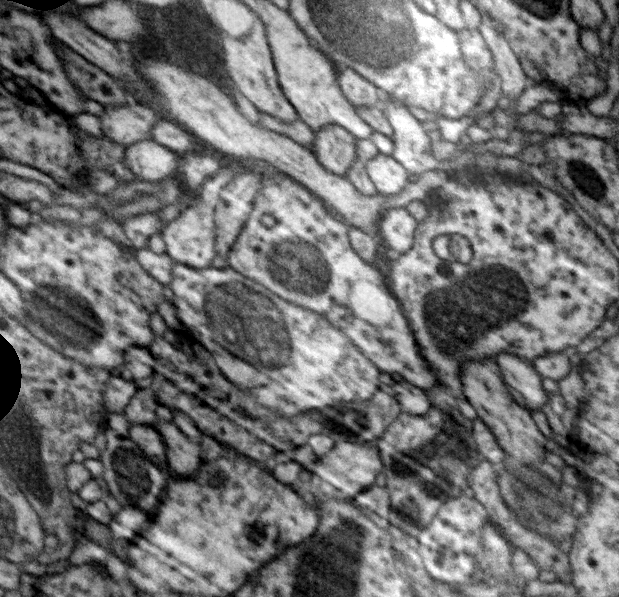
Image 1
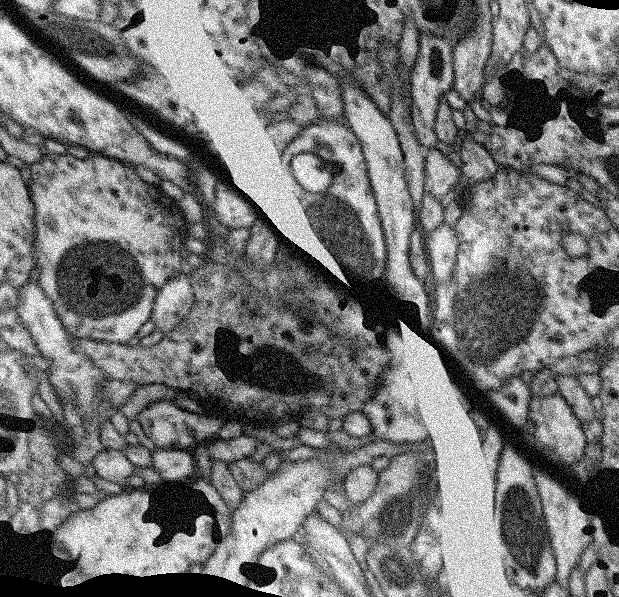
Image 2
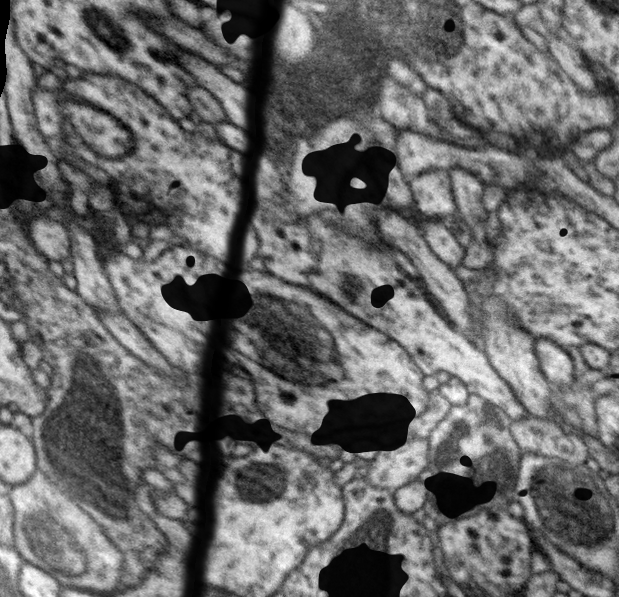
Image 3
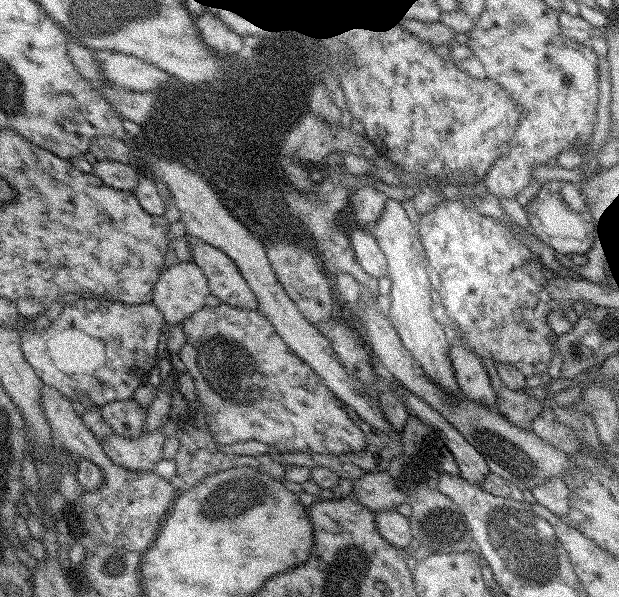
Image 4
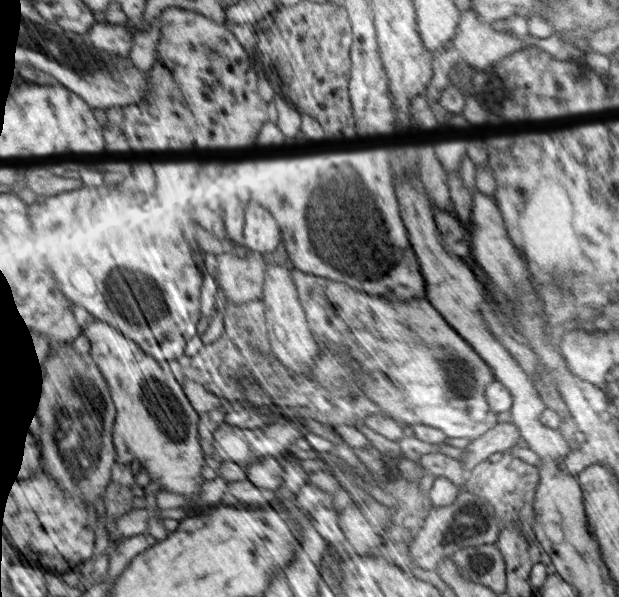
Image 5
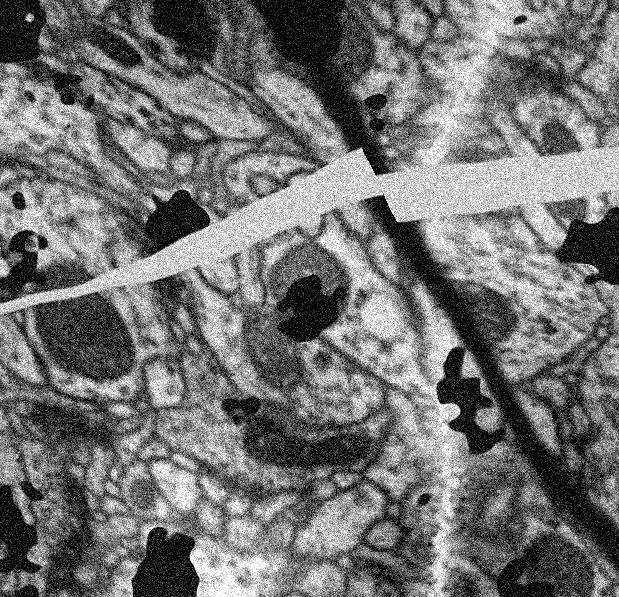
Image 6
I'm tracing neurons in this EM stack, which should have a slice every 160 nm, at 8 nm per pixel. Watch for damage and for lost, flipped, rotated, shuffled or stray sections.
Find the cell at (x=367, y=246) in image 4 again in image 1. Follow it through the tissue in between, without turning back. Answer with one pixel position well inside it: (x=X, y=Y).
(x=398, y=227)

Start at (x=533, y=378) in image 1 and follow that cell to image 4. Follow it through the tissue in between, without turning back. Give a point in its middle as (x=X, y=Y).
(x=472, y=378)

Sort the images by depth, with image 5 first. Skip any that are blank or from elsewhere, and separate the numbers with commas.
5, 2, 6, 1, 3, 4

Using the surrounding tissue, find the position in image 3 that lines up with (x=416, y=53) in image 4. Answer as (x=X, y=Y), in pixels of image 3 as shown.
(x=498, y=17)

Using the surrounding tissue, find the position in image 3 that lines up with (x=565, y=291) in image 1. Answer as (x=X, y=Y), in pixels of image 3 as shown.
(x=614, y=304)

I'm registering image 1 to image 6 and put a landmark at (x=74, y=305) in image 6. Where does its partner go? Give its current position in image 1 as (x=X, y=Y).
(x=59, y=300)

